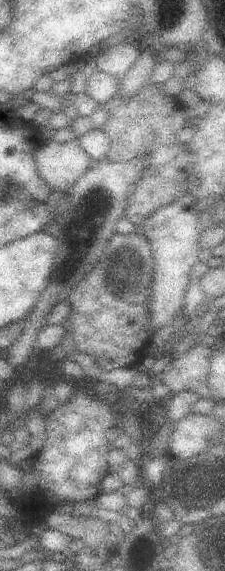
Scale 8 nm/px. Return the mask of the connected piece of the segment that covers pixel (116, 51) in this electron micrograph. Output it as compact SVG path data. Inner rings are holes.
M135 39L124 40L99 52L94 61L97 64L98 71L115 76L121 81L130 67L134 66L139 54L139 45Z

